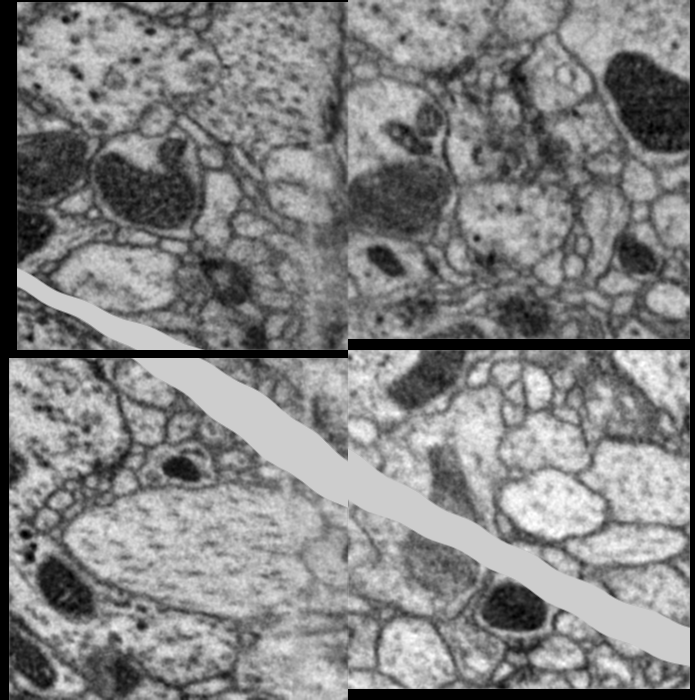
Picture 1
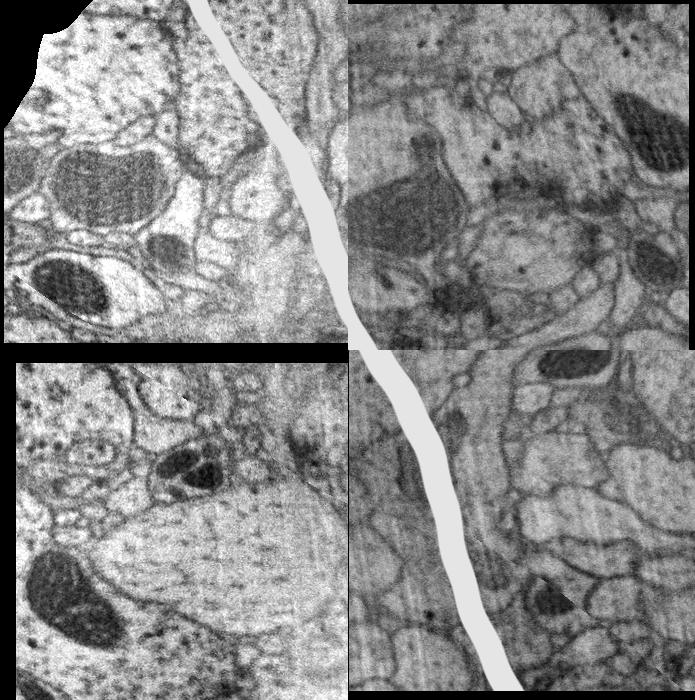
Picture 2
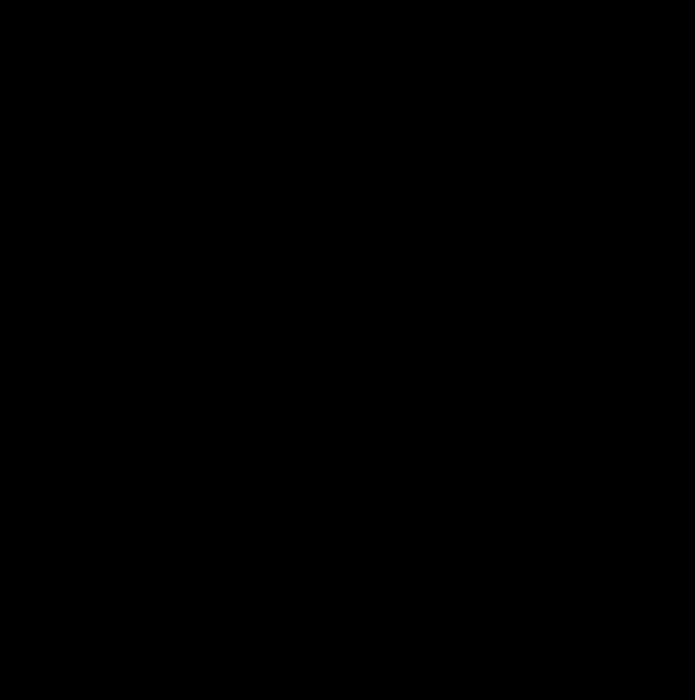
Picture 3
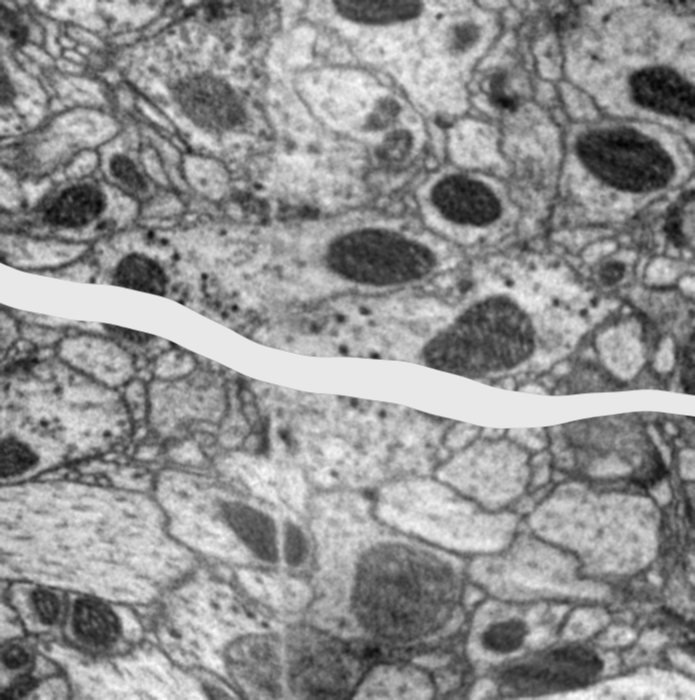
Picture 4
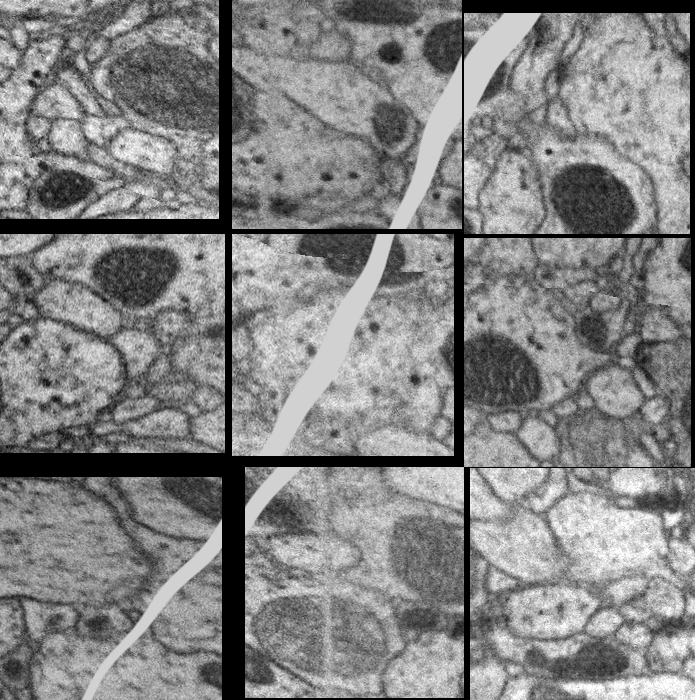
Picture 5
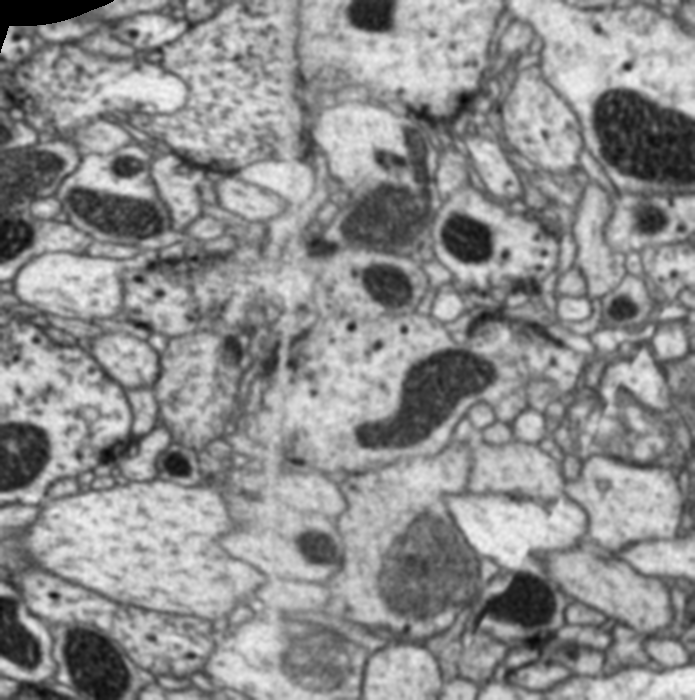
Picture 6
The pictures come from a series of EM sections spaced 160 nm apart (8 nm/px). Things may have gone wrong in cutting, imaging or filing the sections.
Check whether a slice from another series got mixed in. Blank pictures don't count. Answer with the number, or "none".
none

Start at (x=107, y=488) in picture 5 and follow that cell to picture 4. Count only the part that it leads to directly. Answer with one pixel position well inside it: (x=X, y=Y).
(x=131, y=478)

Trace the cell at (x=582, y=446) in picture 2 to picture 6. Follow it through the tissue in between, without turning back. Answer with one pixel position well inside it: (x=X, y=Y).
(x=522, y=468)

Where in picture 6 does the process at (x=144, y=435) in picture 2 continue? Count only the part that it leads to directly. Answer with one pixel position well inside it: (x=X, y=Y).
(x=142, y=405)

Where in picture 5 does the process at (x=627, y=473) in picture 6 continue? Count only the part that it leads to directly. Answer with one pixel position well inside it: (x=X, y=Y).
(x=606, y=541)

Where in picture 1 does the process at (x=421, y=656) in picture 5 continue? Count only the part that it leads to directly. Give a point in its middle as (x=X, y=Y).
(x=412, y=650)

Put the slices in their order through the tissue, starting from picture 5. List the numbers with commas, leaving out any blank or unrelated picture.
5, 4, 6, 1, 2

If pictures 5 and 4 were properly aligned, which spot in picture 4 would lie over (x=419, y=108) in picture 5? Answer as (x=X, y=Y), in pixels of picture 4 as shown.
(x=423, y=102)

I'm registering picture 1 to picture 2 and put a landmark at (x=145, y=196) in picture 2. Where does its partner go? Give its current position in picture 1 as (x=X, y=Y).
(x=188, y=194)

